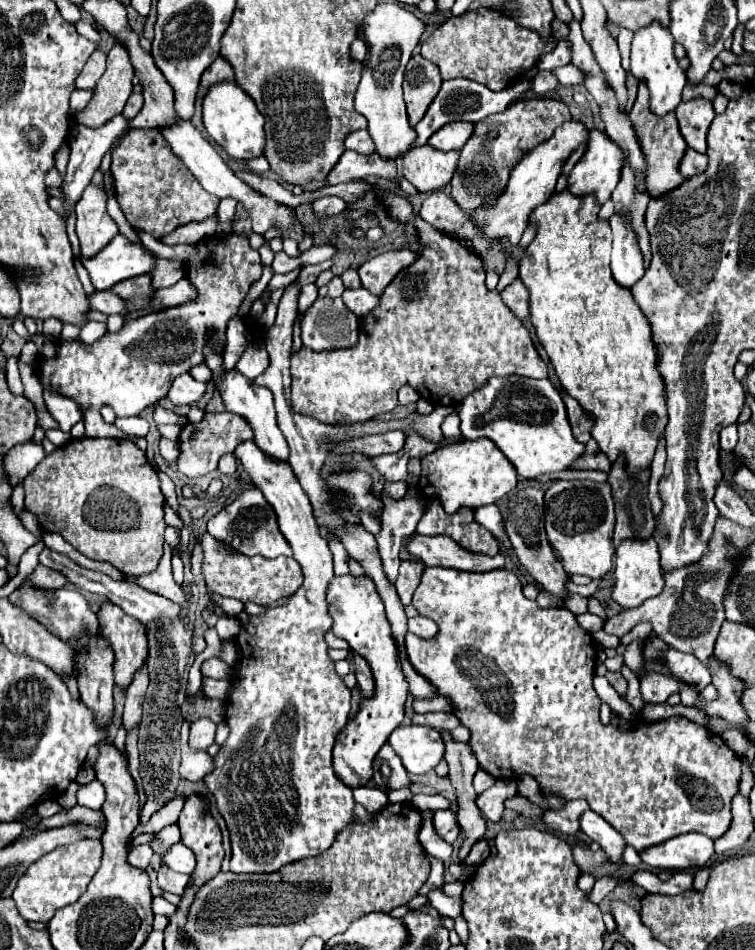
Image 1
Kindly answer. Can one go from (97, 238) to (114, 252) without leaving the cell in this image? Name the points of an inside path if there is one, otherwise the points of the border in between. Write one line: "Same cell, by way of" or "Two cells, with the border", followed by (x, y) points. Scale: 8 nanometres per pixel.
Two cells, with the border (80, 257), (94, 257), (94, 254), (100, 253), (113, 240), (113, 237), (116, 237), (119, 233)

